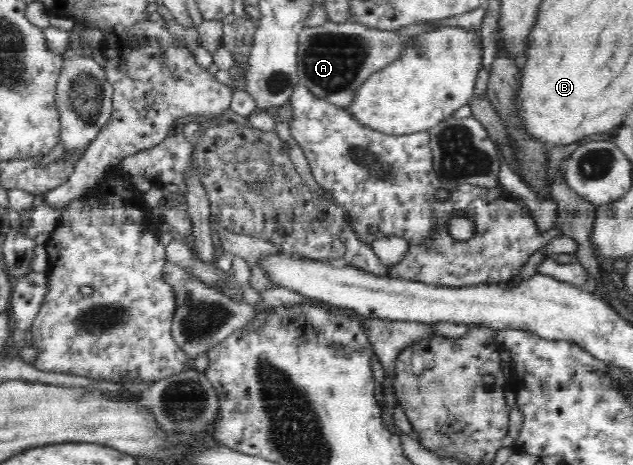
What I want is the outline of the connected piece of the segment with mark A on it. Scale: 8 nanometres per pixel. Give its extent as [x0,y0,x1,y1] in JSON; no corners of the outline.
[297,21,411,109]

